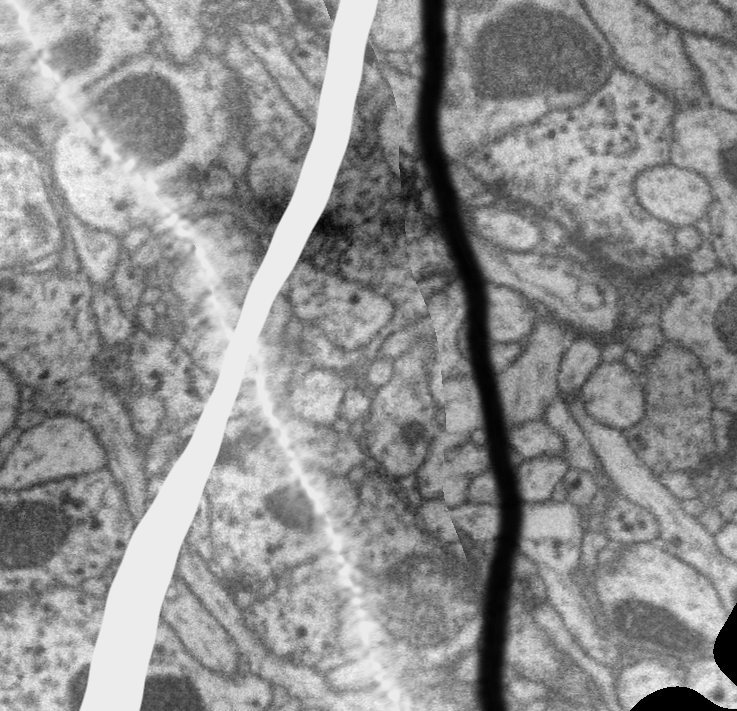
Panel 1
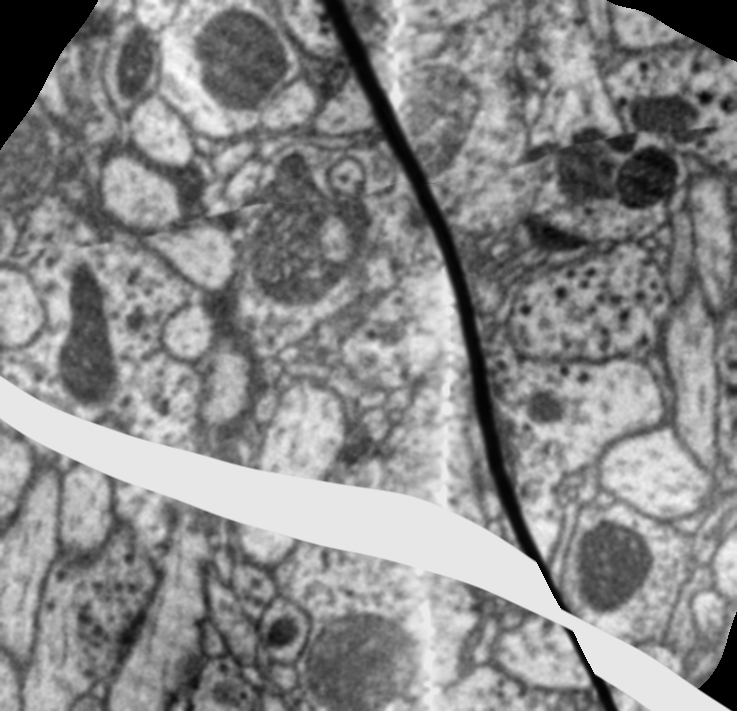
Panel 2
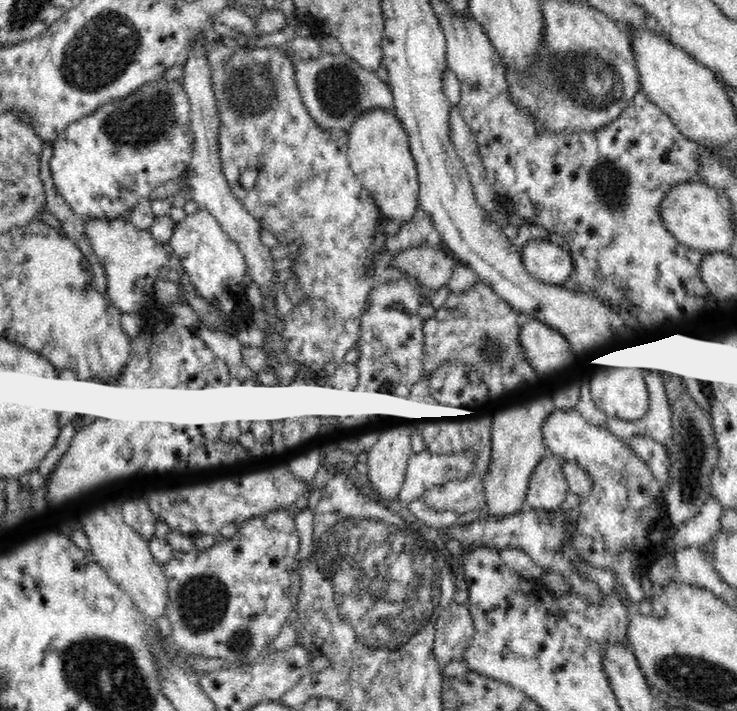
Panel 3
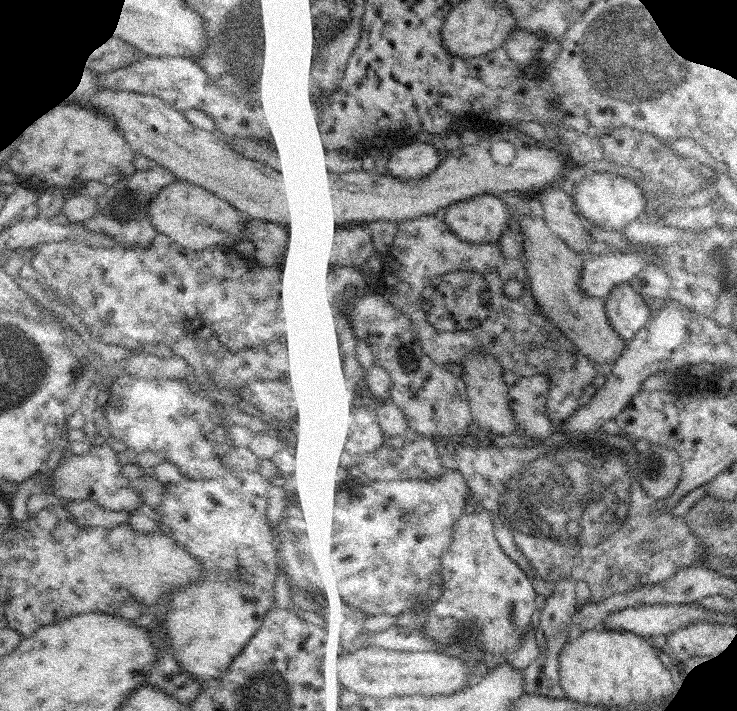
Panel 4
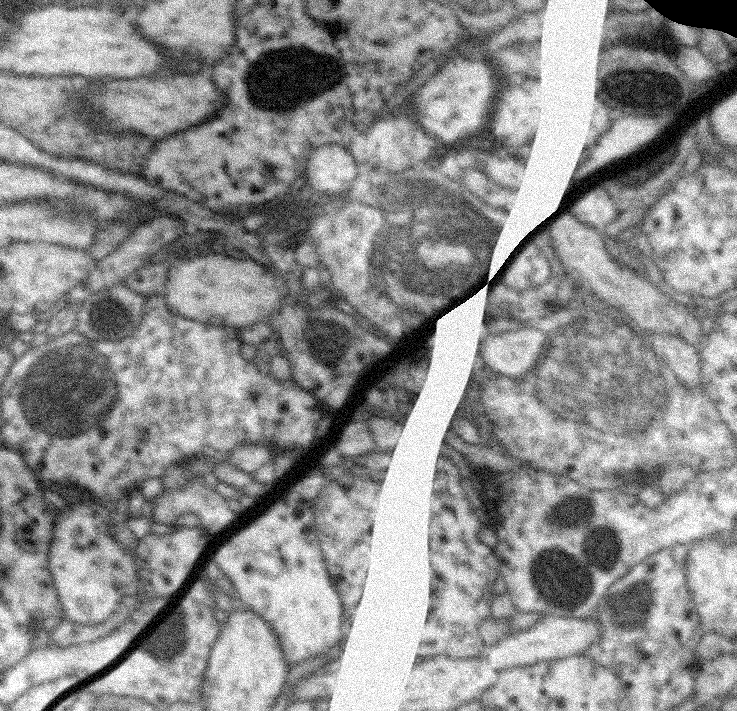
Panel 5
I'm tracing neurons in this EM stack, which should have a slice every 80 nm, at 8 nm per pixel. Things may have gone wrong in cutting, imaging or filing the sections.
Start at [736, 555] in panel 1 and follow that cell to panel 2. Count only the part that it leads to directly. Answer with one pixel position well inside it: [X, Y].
[155, 0]

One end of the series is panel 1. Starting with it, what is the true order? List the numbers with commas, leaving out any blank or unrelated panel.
1, 4, 3, 5, 2

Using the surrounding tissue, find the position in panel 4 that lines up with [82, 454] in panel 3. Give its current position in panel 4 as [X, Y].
[190, 611]

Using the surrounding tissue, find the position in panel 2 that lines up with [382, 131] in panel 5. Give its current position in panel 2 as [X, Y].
[204, 272]

